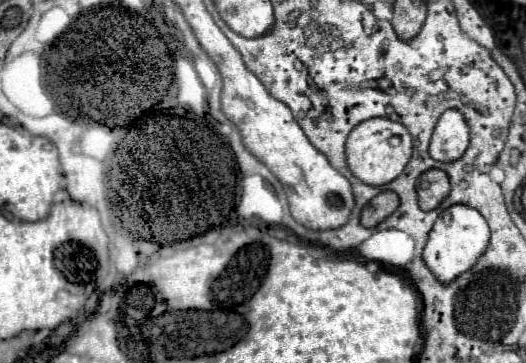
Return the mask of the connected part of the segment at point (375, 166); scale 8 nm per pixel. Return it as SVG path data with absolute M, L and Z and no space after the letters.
M376 117L362 121L352 129L346 141L346 161L354 177L366 185L386 185L394 181L406 167L412 157L412 135L402 123L390 121L386 117Z

